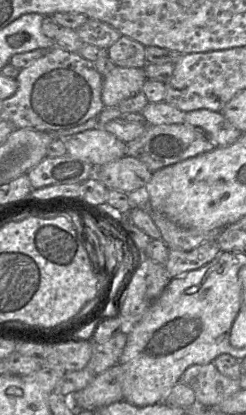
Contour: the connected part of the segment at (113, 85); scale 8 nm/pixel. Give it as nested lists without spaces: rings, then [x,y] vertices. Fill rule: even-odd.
[[[116,66],[103,77],[102,101],[105,107],[116,107],[122,100],[142,92],[147,77],[143,68]]]

